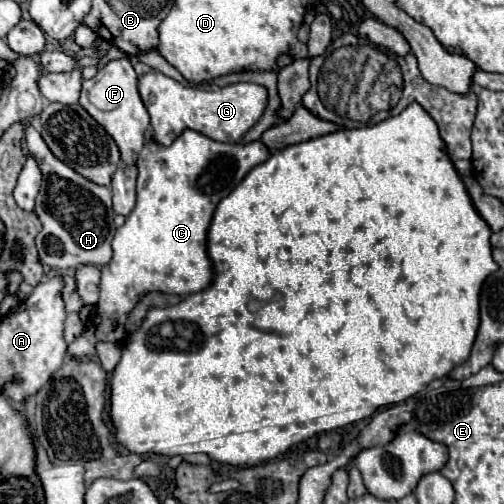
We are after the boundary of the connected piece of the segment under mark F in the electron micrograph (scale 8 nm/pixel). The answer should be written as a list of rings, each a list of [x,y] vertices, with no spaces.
[[[129,56],[109,60],[91,80],[83,80],[79,104],[113,136],[121,150],[123,164],[135,164],[135,156],[145,144],[145,130],[149,126],[149,112],[139,96],[139,76],[133,70]]]

